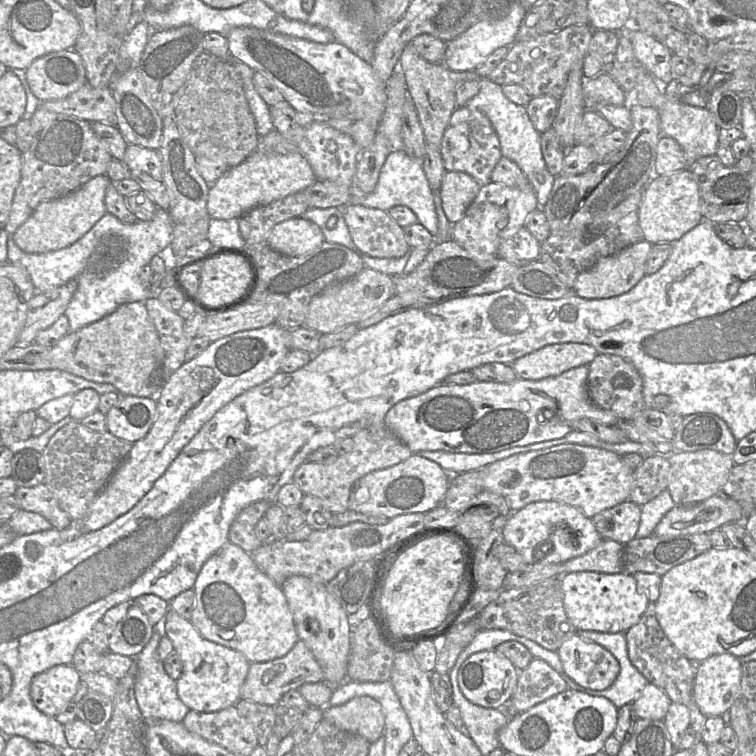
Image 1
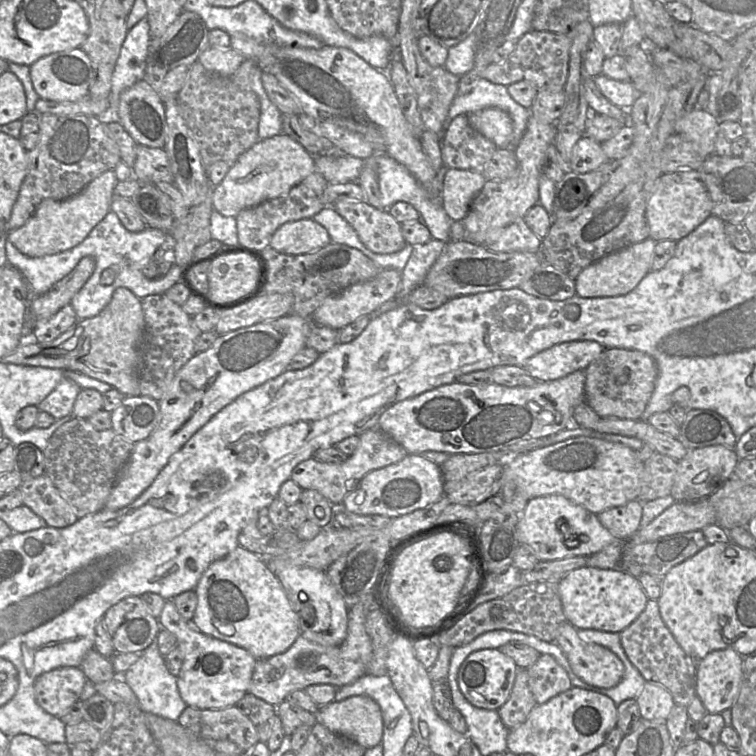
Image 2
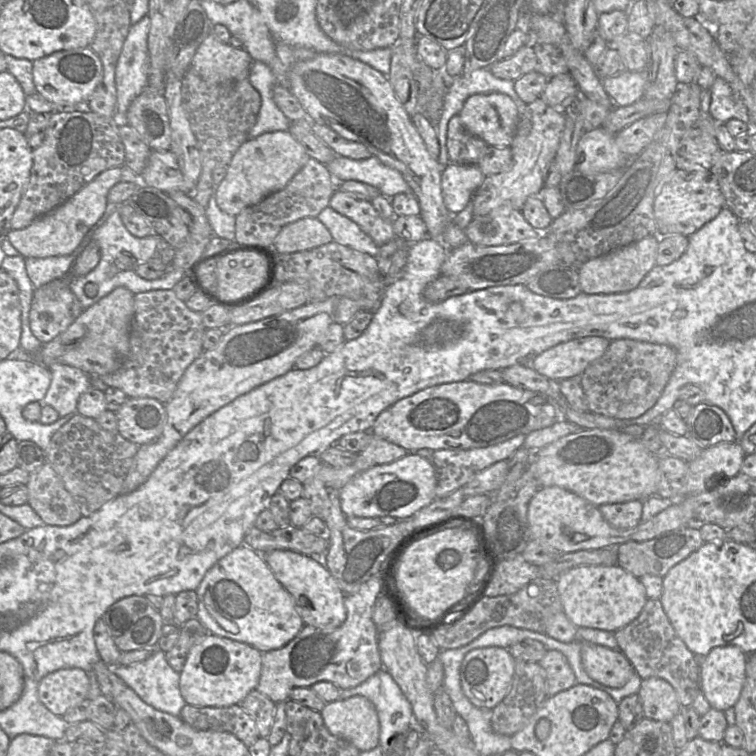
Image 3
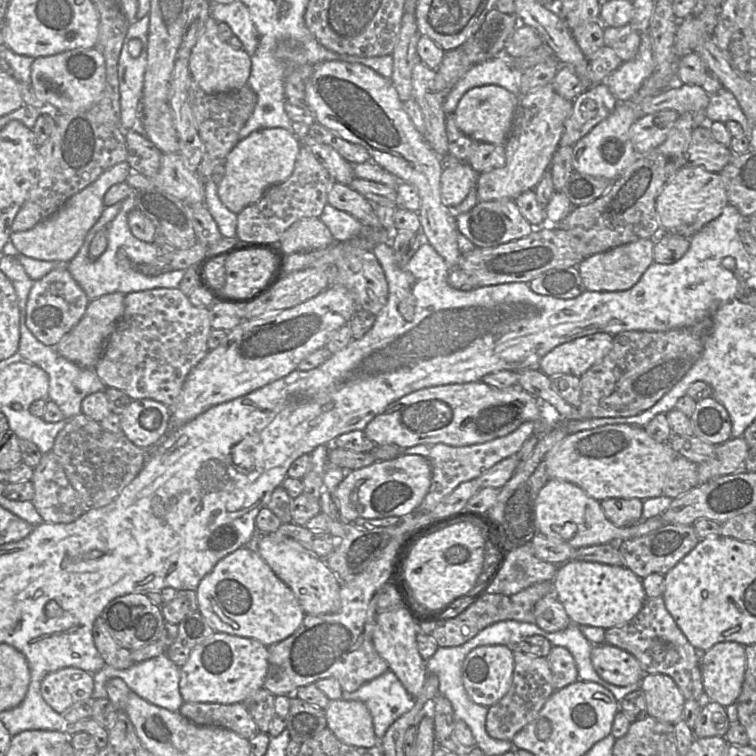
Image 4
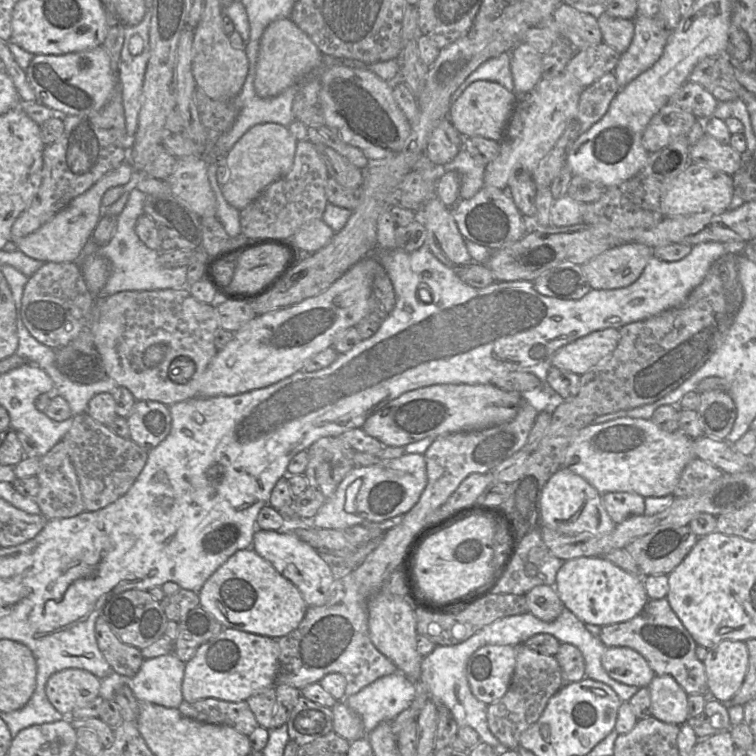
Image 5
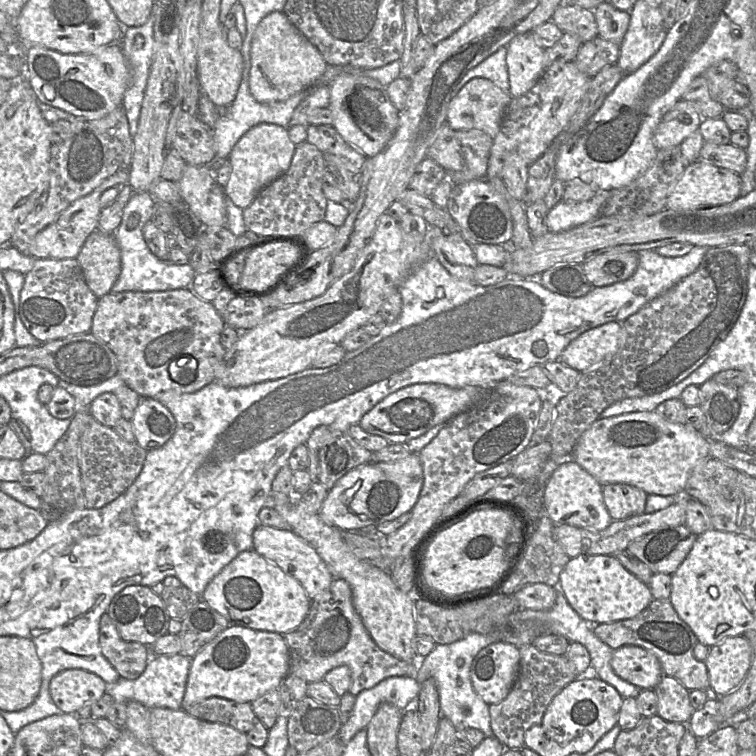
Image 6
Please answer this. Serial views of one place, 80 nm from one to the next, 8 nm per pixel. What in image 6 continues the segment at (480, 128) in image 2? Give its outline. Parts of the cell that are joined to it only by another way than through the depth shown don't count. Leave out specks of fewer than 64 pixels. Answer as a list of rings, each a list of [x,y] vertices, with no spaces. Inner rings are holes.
[[[474,78],[452,98],[447,112],[447,124],[455,131],[478,129],[494,138],[511,99],[509,92],[503,91],[489,79]]]

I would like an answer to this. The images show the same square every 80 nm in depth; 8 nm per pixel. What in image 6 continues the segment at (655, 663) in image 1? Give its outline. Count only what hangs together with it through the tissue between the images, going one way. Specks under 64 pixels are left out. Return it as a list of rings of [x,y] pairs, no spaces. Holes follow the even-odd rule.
[[[654,599],[637,616],[612,623],[594,624],[593,633],[613,650],[625,645],[635,645],[651,652],[659,661],[663,675],[672,676],[689,691],[707,690],[710,687],[708,670],[704,661],[694,657],[696,635],[675,611],[669,599]]]

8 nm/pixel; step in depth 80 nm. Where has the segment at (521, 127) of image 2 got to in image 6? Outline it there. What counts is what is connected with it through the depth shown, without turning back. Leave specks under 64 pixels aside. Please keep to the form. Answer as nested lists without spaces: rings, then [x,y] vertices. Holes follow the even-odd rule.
[[[501,47],[475,68],[469,70],[454,90],[454,96],[472,79],[486,78],[505,92],[509,92],[509,74],[507,69],[507,47]]]

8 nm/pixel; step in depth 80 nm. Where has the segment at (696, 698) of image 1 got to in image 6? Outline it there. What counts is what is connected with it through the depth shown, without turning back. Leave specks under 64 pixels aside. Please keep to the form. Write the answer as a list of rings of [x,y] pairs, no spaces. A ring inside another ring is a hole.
[[[744,635],[726,637],[710,647],[704,660],[710,687],[719,696],[736,689],[744,680],[752,660],[752,647]]]

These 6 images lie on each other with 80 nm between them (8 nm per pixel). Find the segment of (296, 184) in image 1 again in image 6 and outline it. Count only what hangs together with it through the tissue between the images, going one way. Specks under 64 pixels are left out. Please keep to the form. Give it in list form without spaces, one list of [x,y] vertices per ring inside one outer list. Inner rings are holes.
[[[269,123],[254,126],[240,138],[227,159],[232,172],[224,187],[225,195],[236,206],[247,208],[264,187],[286,173],[295,149],[296,145],[289,138],[288,127]]]

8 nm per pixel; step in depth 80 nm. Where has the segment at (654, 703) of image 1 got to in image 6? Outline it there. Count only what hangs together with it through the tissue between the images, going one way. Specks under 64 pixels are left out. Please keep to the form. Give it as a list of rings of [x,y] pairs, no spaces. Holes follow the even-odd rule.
[[[663,675],[654,688],[658,698],[657,715],[666,721],[688,724],[695,711],[690,703],[689,690],[672,676]]]

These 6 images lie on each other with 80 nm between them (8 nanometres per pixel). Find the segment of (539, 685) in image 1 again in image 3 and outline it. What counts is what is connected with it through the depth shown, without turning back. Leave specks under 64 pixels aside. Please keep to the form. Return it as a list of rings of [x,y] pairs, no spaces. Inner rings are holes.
[[[548,650],[538,662],[545,672],[546,697],[574,686],[576,677],[567,658],[558,650]]]

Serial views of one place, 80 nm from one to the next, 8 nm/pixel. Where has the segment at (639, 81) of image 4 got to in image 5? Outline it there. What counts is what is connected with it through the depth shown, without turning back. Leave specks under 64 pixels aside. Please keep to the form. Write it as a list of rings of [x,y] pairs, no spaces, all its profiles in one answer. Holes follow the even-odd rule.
[[[636,15],[634,36],[629,48],[620,55],[614,74],[619,90],[651,68],[661,57],[669,34],[654,17]]]

